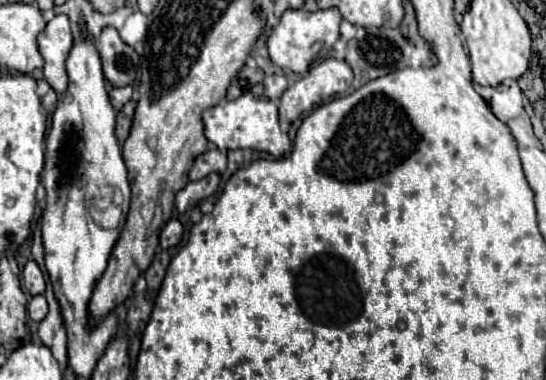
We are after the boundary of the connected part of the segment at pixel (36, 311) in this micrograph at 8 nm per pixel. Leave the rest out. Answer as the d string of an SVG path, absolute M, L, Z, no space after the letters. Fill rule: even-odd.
M35 295L31 299L31 303L27 305L27 311L29 311L29 317L33 321L41 321L45 315L47 315L47 301L43 295Z

